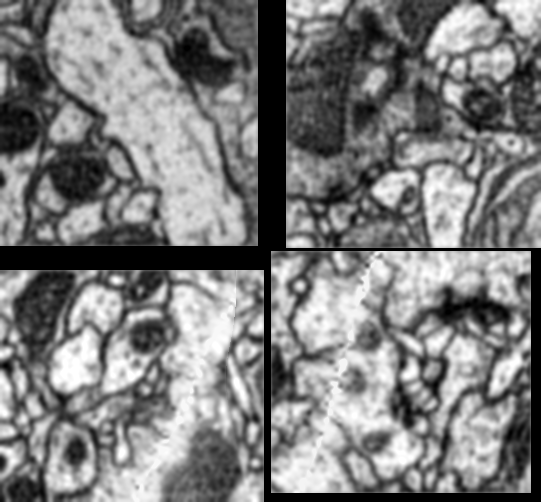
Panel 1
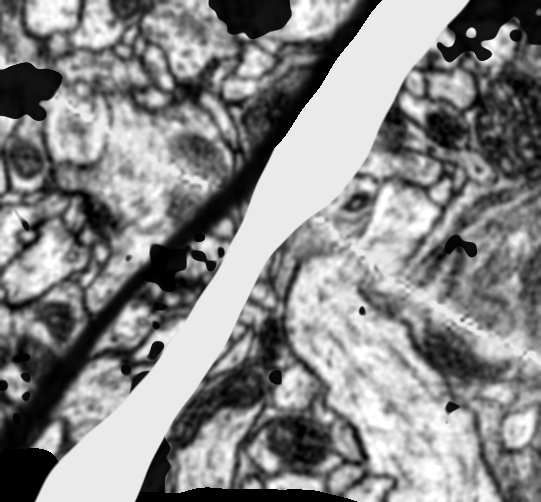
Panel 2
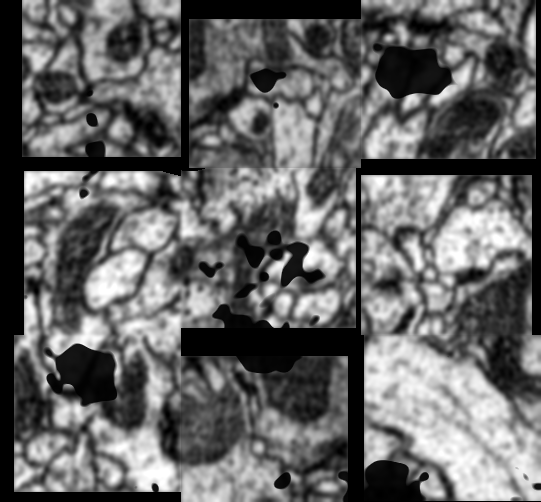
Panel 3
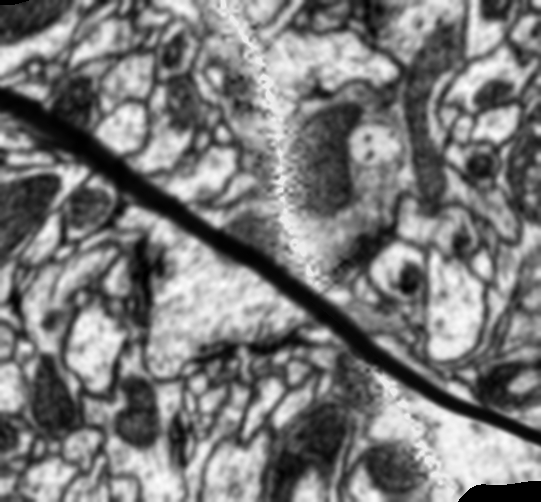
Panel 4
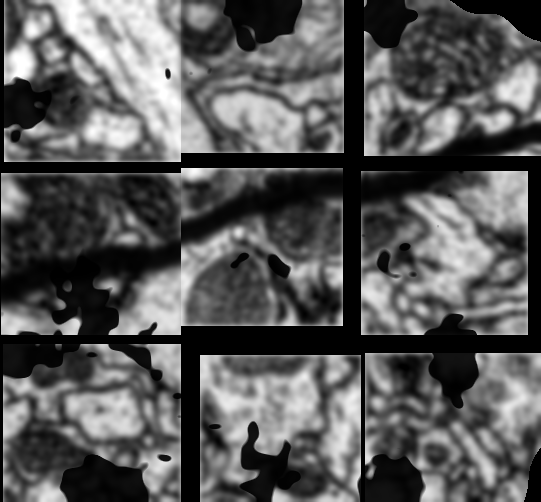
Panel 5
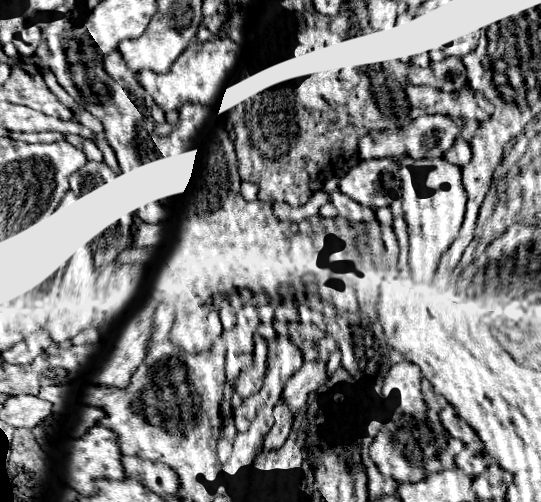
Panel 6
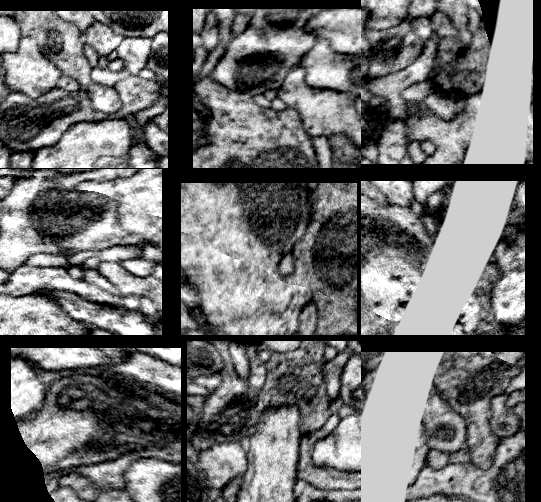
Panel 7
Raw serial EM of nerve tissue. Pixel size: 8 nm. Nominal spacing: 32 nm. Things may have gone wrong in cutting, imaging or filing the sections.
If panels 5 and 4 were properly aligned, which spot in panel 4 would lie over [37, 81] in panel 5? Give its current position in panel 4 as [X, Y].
[405, 496]

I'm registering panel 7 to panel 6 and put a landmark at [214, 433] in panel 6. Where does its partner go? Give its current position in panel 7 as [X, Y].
[51, 247]

